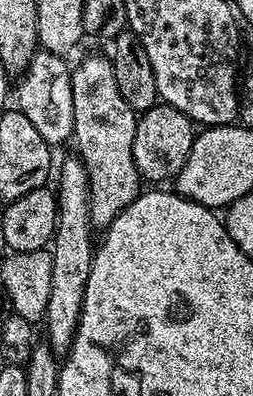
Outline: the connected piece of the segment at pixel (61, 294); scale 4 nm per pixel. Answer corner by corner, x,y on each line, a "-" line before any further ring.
71,157
63,161
59,171
57,168
56,179
57,175
58,223
54,227
54,238
49,248
52,257
52,290
43,324
44,328
46,327
46,342
56,356
62,357
70,350
79,325
96,245
94,241
90,241
90,186
86,166
82,164
81,159

